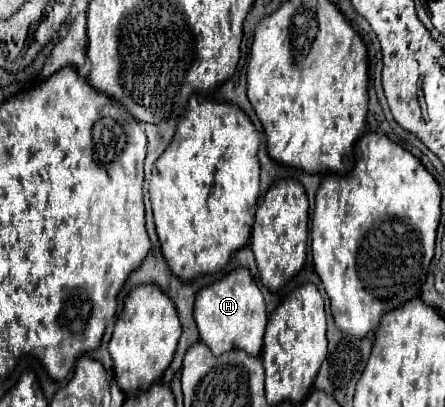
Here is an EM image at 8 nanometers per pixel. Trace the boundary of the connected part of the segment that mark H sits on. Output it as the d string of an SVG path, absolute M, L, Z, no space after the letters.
M236 267L212 285L202 287L194 299L194 319L200 339L208 343L214 355L222 355L224 351L232 349L242 349L248 355L260 355L268 317L262 293L254 283L248 267Z

